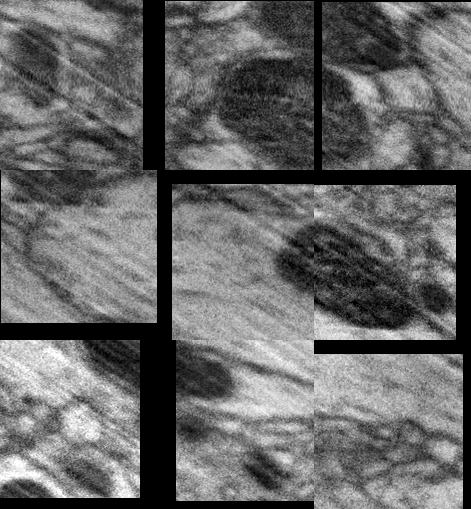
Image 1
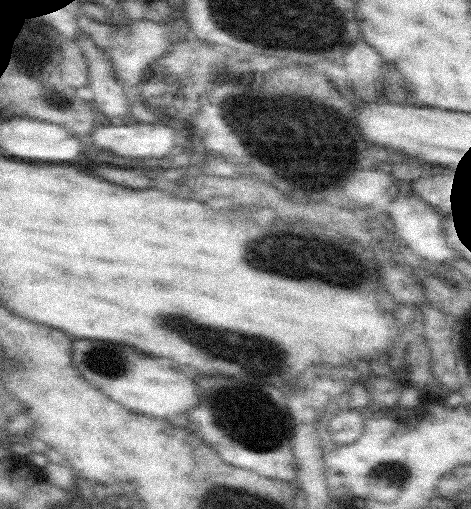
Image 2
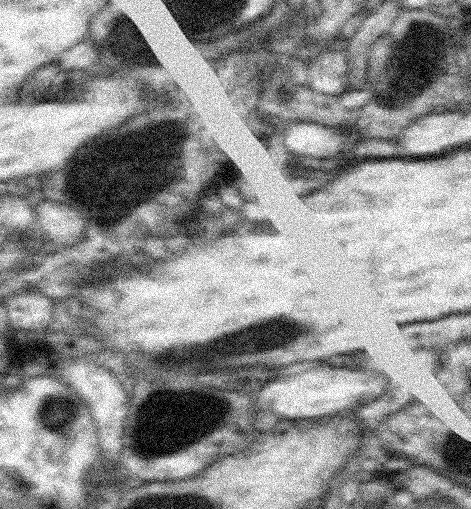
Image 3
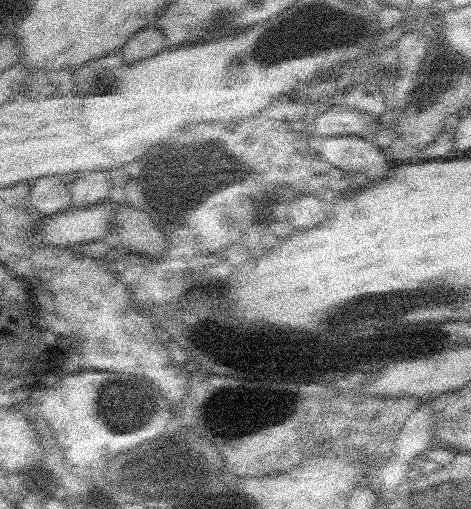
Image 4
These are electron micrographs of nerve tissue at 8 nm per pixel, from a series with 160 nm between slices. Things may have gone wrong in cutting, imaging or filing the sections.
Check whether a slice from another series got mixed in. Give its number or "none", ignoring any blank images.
none

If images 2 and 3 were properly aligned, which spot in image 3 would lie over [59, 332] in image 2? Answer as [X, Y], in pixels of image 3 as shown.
[353, 354]

